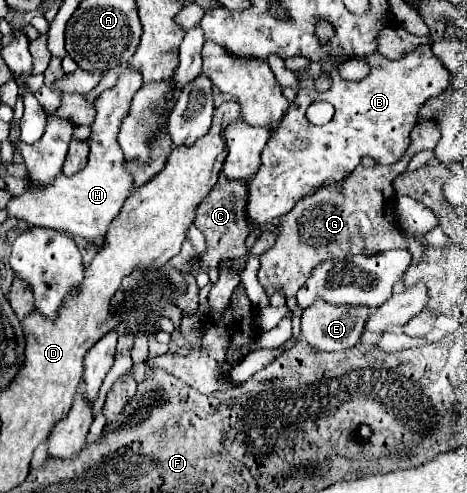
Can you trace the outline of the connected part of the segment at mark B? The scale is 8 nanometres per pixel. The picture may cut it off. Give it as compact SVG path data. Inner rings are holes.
M428 44L418 46L400 60L388 60L382 54L366 56L366 60L370 74L364 80L342 80L338 68L334 68L330 72L330 90L326 92L314 88L314 78L322 74L321 62L311 62L308 72L298 76L298 96L290 104L284 124L276 128L276 134L272 132L262 152L260 170L248 180L246 218L250 220L252 232L288 214L298 200L312 196L322 186L344 180L366 156L378 164L398 162L410 144L410 130L418 120L420 106L448 86L450 74ZM318 100L330 102L336 110L334 118L324 126L316 126L306 118L308 106Z

